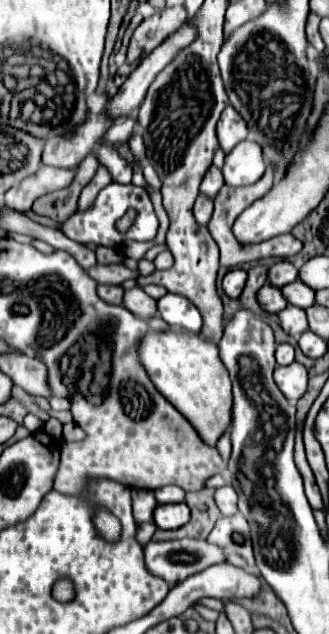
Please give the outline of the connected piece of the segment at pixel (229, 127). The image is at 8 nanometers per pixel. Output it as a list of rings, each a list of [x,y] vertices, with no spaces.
[[[228,104],[220,116],[220,122],[216,126],[216,136],[220,148],[228,154],[238,142],[242,142],[248,136],[246,122],[240,118],[240,114]]]

